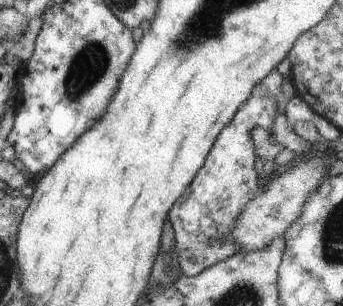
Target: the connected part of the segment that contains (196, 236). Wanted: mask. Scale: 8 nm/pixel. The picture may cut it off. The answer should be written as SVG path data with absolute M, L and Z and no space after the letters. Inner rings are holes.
M251 95L246 105L236 112L232 121L220 131L204 165L196 173L186 191L176 199L167 220L174 229L174 247L178 254L179 271L184 276L195 276L215 263L220 263L240 252L234 245L230 231L242 209L261 191L256 172L256 147L251 131L254 127L270 129L278 114L274 97Z

